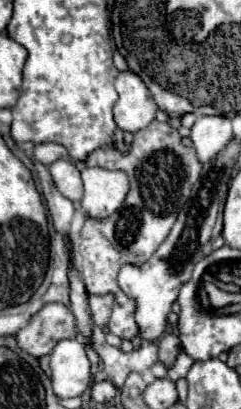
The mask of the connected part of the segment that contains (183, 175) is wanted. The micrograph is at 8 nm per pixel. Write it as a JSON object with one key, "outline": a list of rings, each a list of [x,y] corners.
{"outline":[[[153,121],[149,127],[141,129],[135,133],[135,139],[133,139],[133,149],[129,155],[121,155],[115,147],[111,149],[99,149],[95,153],[91,153],[87,159],[85,159],[85,165],[87,167],[103,167],[103,169],[117,169],[117,171],[123,171],[127,173],[129,177],[129,193],[123,201],[123,207],[119,207],[111,217],[105,219],[87,219],[87,231],[83,237],[83,231],[81,231],[81,239],[79,239],[79,245],[75,249],[75,265],[79,269],[79,273],[83,275],[83,283],[87,287],[87,291],[91,295],[107,295],[111,293],[115,297],[115,303],[113,303],[113,313],[111,313],[111,319],[109,319],[109,331],[121,339],[133,339],[137,335],[137,323],[135,323],[135,307],[133,307],[133,301],[129,297],[125,297],[125,293],[119,289],[117,285],[117,273],[119,269],[125,265],[125,263],[145,263],[153,253],[155,249],[163,243],[163,239],[169,235],[175,219],[177,219],[177,213],[179,213],[179,207],[181,203],[185,203],[189,199],[189,193],[191,193],[191,187],[193,183],[199,179],[199,173],[201,173],[201,163],[199,159],[195,157],[195,149],[193,147],[183,147],[181,145],[181,135],[177,133],[177,129],[173,129],[169,123],[159,123],[159,121]]]}

